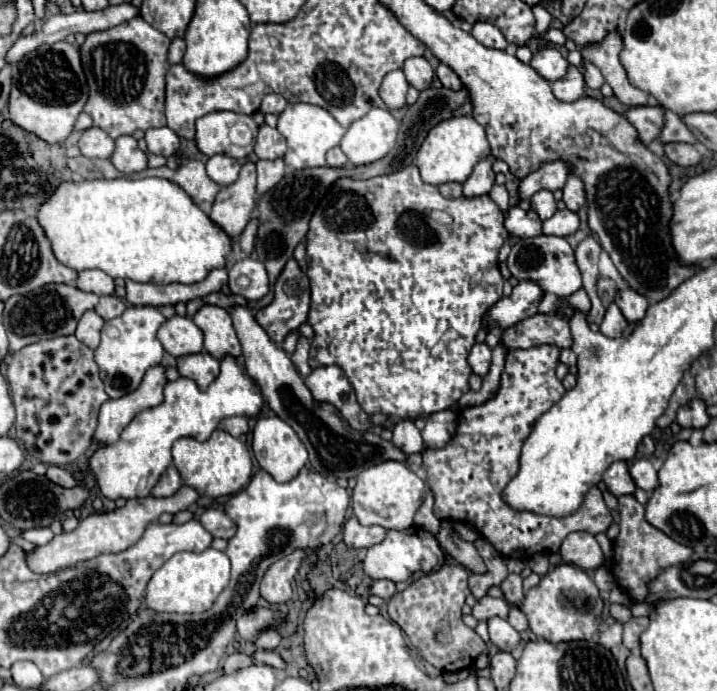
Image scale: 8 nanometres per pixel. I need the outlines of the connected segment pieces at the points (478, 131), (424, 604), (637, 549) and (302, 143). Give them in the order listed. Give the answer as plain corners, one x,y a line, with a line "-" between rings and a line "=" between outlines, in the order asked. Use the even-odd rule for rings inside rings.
471,115
451,117
447,121
441,121
427,133
425,141
421,143
421,147
417,151
415,165
419,167
421,179
429,185
443,185
449,181
465,183
465,179
471,175
471,169
475,167
475,163
481,161
483,157
487,157
487,153
491,153
491,149
489,149
487,137
485,137
485,129
=
443,565
439,571
421,575
403,593
395,593
387,605
389,617
407,633
411,645
425,661
441,671
461,671
471,667
481,653
489,653
489,645
461,621
461,607
465,605
467,569
459,565
=
633,495
619,497
619,505
621,505
619,507
621,533
613,541
613,575
615,575
617,585
623,591
627,591
635,603
643,603
649,593
649,583
657,579
657,575
665,567
673,567
673,565
689,561
689,557
693,555
693,549
673,541
663,531
649,525
643,515
645,507
=
289,103
285,111
279,115
277,131
287,141
287,153
285,153
285,165
291,169
305,169
305,167
323,167
325,165
325,153
339,145
345,129
339,125
339,121
323,107
309,105
309,103

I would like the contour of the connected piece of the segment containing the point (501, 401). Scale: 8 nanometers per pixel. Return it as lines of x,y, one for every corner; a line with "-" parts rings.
539,345
539,347
531,347
531,349
509,351
505,355
505,367
501,373
501,387
499,387
497,395
483,405
463,409
457,431
445,447
441,447
441,449
429,449
427,447
423,451
423,465
421,467
425,467
425,471
427,471
425,483
429,485
429,489
435,495
435,505
433,505
435,517
441,521
469,523
487,541
491,541
491,545
495,545
495,549
499,549
499,553
503,553
505,557
521,559
521,561
529,561
535,553
541,553
541,551
557,553
563,537
567,537
567,533
571,533
571,531
587,531
591,535
597,535
597,533
607,531
607,527
613,523
611,513
603,501
603,493
599,491
599,487
591,487
585,493
583,503
577,509
577,513
571,513
567,517
545,517
545,515
537,515
537,513
529,513
529,511
515,511
501,497
505,485
519,471
519,453
521,453
523,441
529,437
535,421
545,411
549,411
553,407
553,403
557,403
565,393
561,381
555,377
557,361
559,361
559,349
553,345

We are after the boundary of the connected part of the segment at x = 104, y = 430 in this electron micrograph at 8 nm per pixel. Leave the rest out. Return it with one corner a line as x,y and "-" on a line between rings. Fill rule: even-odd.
157,365
151,367
139,389
131,391
125,397
119,399
109,399
101,405
99,417
97,417
97,427
93,433
93,441
97,445
109,445
115,443
121,435
121,431
133,421
137,413
143,409
155,407
163,401
163,387
165,387
165,367

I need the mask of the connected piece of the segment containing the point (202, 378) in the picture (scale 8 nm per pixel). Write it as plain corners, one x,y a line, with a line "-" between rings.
207,351
191,353
177,359
177,371
181,373
181,377
193,379
201,389
205,389
217,377
219,361
211,357

